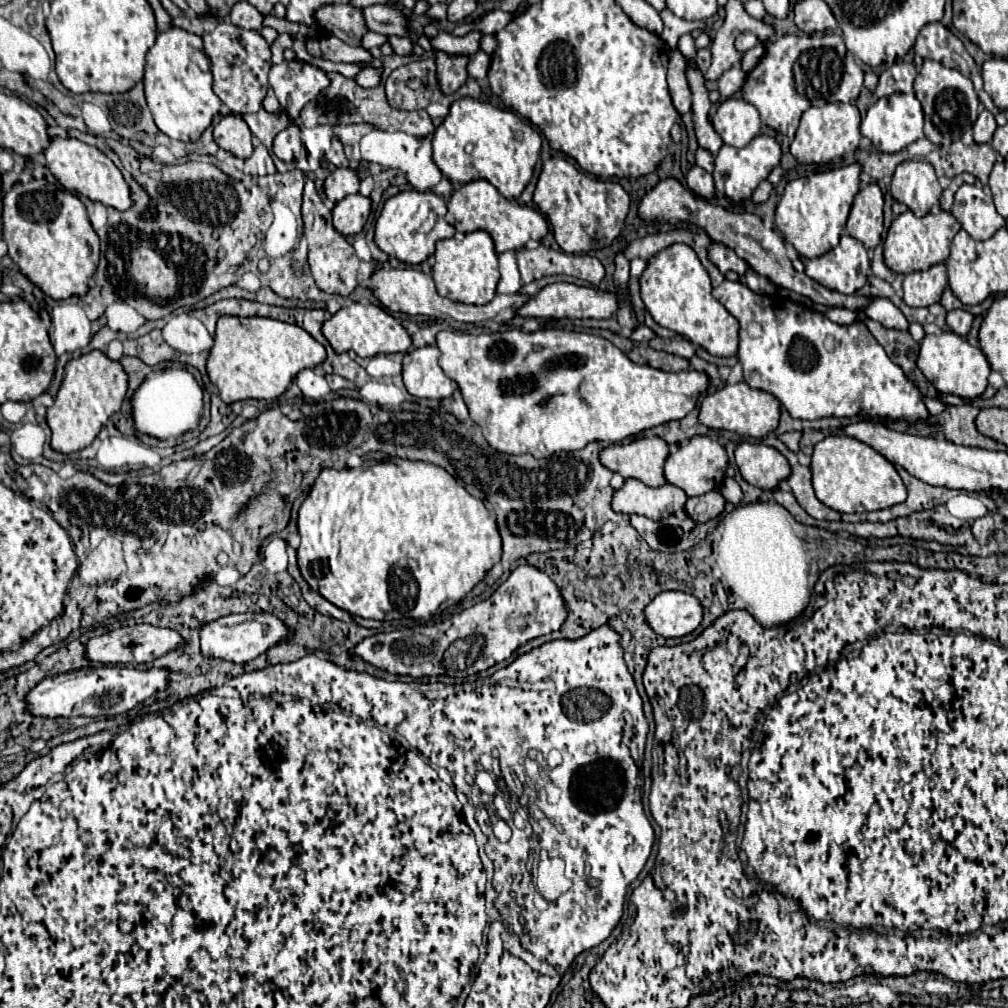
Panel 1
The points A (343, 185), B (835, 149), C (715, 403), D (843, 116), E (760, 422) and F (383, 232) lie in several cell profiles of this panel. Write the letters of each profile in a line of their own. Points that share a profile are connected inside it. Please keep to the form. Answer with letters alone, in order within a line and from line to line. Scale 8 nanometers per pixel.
A
B D
C E
F

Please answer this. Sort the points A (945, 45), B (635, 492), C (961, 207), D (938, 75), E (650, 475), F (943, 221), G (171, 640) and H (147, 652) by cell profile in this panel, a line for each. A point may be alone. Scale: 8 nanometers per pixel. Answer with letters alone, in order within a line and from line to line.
A
B
C
D
E
F
G H

